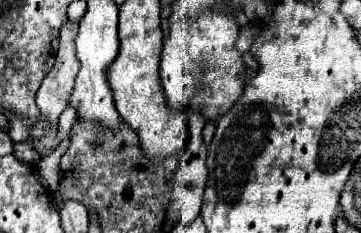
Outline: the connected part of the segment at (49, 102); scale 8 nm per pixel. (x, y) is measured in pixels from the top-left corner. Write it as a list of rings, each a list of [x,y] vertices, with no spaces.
[[[69,18],[63,22],[59,32],[59,50],[57,50],[55,66],[45,76],[37,92],[37,106],[51,120],[51,132],[35,142],[49,148],[57,146],[57,118],[69,104],[73,84],[75,84],[75,74],[79,70],[79,62],[75,56],[77,30],[79,30],[79,22]]]

